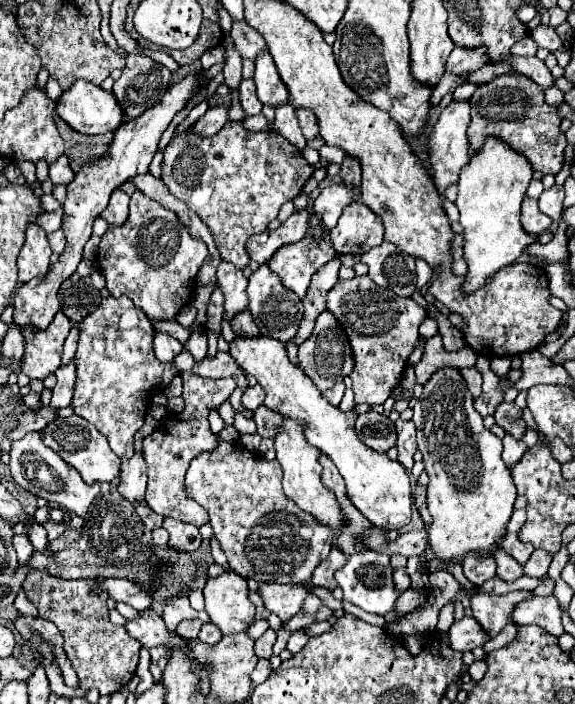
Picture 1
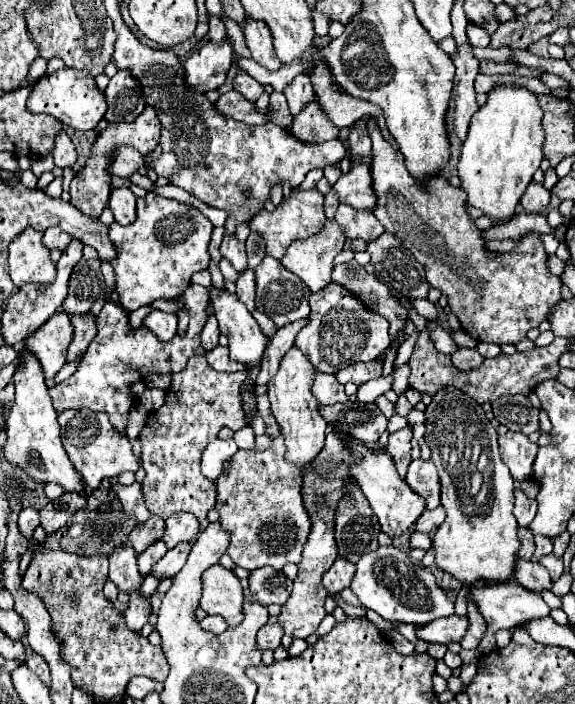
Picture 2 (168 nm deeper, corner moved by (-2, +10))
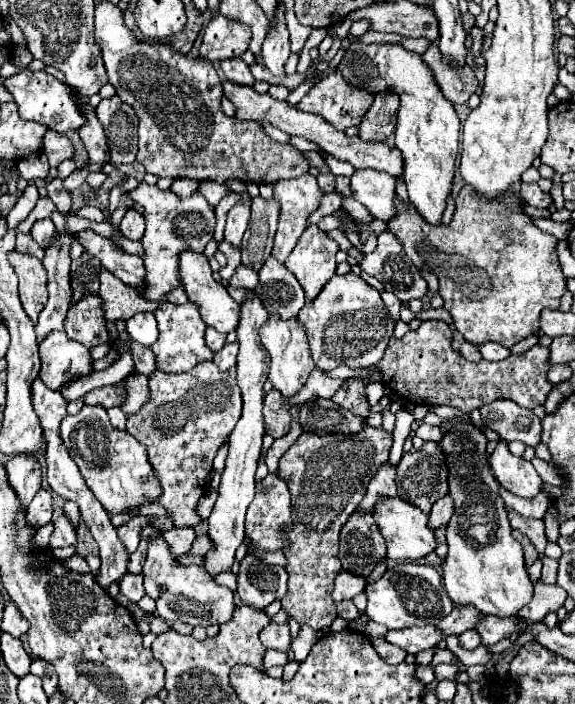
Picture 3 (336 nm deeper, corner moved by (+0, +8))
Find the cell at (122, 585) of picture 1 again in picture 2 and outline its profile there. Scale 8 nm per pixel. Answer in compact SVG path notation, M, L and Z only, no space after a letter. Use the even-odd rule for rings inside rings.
M180 543L174 549L170 549L156 565L154 565L154 575L158 577L174 577L186 563L188 553L192 549L192 543ZM156 567L160 567L160 571L156 571Z

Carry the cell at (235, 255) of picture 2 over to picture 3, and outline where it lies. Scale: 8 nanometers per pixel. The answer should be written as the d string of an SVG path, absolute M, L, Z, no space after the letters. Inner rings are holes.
M244 195L244 203L234 205L228 213L228 221L226 221L226 229L224 229L224 239L232 245L232 247L240 247L242 235L246 231L250 219L250 199Z

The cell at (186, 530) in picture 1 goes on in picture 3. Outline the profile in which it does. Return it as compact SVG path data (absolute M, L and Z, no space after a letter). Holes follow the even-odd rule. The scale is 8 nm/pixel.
M174 527L170 531L160 533L164 541L168 543L168 549L172 555L184 555L190 553L190 547L194 543L194 529L192 527Z

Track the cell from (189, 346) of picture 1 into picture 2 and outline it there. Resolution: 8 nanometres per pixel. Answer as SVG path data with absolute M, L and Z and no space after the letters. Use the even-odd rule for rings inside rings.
M210 315L210 317L208 317L208 323L206 323L204 329L202 329L202 347L204 347L206 351L212 351L212 349L218 345L218 337L220 337L220 331L218 331L216 317Z

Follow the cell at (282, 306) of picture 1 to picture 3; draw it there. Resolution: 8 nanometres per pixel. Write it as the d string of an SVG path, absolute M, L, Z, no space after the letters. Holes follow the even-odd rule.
M270 257L260 269L260 283L254 293L260 297L264 309L280 319L292 319L304 307L304 289L284 263Z

